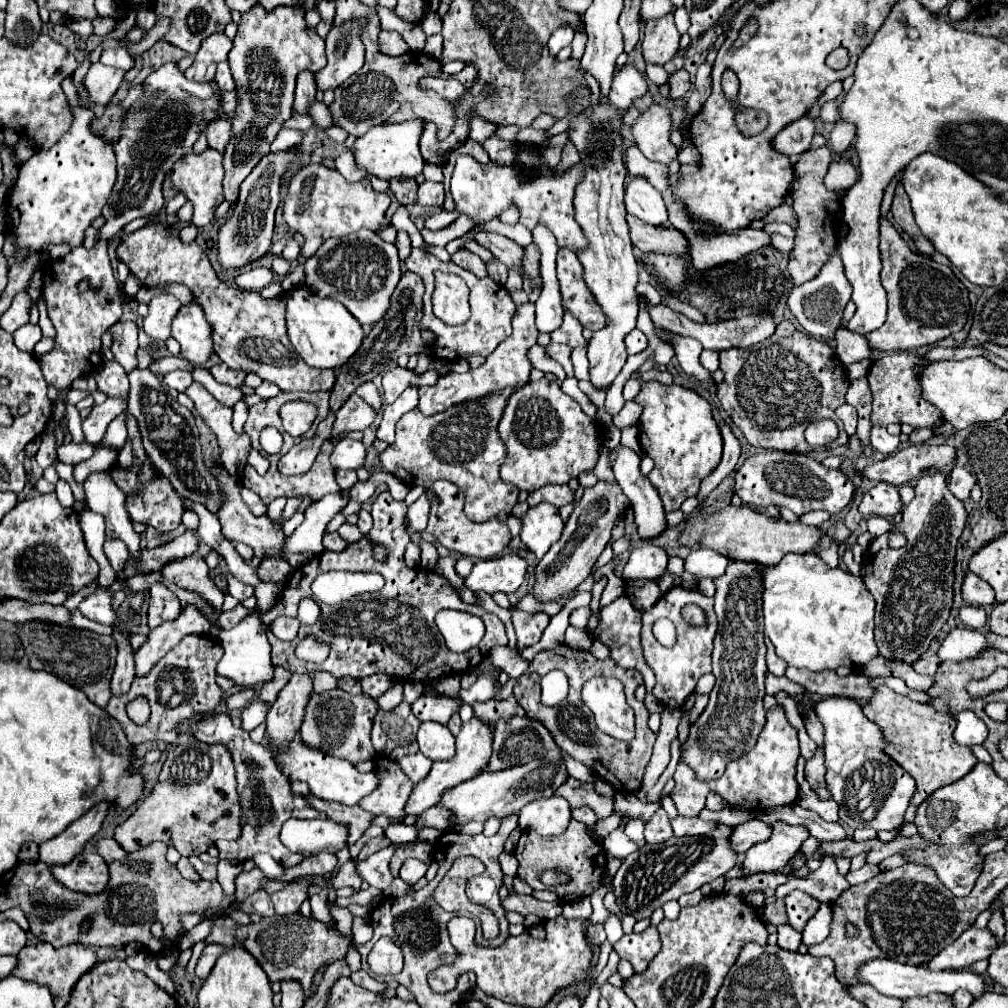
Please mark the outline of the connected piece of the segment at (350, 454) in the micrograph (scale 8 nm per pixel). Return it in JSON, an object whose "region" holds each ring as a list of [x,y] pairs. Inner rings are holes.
{"region":[[[344,438],[336,444],[330,462],[334,468],[340,470],[358,470],[366,464],[366,448],[360,440],[350,440]]]}

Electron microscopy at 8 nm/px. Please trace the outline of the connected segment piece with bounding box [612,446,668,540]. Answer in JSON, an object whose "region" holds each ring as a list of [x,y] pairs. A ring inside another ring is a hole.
{"region":[[[618,446],[612,468],[616,482],[632,502],[640,540],[652,540],[660,536],[668,528],[666,512],[654,486],[640,472],[640,456],[630,448]]]}

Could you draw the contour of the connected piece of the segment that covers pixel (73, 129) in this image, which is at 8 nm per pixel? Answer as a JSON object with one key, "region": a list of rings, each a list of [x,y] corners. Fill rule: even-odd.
{"region":[[[72,76],[67,77],[62,82],[62,88],[66,94],[68,101],[73,109],[74,122],[70,126],[70,130],[56,142],[56,146],[48,148],[48,150],[38,150],[36,156],[32,156],[32,160],[28,160],[28,164],[18,168],[18,180],[10,192],[10,222],[16,234],[16,262],[22,262],[24,258],[42,252],[42,248],[46,244],[62,244],[68,242],[70,246],[82,246],[84,240],[84,230],[90,226],[90,222],[100,216],[112,186],[116,182],[116,156],[114,150],[108,142],[104,142],[102,138],[94,136],[88,122],[94,116],[90,110],[84,110],[78,105],[79,98],[77,90],[72,83]]]}

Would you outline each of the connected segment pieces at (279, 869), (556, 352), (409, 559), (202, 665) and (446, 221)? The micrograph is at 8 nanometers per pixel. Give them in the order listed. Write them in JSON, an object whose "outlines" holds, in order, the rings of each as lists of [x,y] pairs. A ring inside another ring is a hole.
{"outlines":[[[[256,853],[251,860],[271,878],[279,879],[283,873],[284,868],[267,853]]],[[[550,342],[544,350],[546,350],[546,354],[548,354],[552,360],[556,360],[558,364],[562,364],[562,368],[566,370],[568,376],[572,376],[572,362],[570,362],[570,350],[568,350],[568,346]]],[[[414,542],[408,544],[406,554],[404,554],[404,560],[406,560],[406,566],[408,568],[418,568],[418,564],[420,564],[420,548]]],[[[194,634],[186,636],[152,668],[148,676],[136,678],[128,694],[110,698],[106,710],[112,718],[116,718],[122,724],[130,744],[138,746],[142,742],[152,742],[152,740],[172,744],[178,740],[178,730],[176,730],[178,724],[184,724],[194,718],[202,718],[222,702],[222,690],[216,684],[216,670],[214,670],[220,656],[222,656],[222,646],[218,644],[218,640],[210,636],[194,636]],[[138,696],[144,696],[150,704],[150,720],[144,726],[136,726],[126,716],[126,702],[132,702]]],[[[442,209],[441,212],[437,212],[434,216],[424,220],[424,228],[428,228],[428,230],[442,229],[454,222],[460,215],[456,209],[451,211]]]]}

